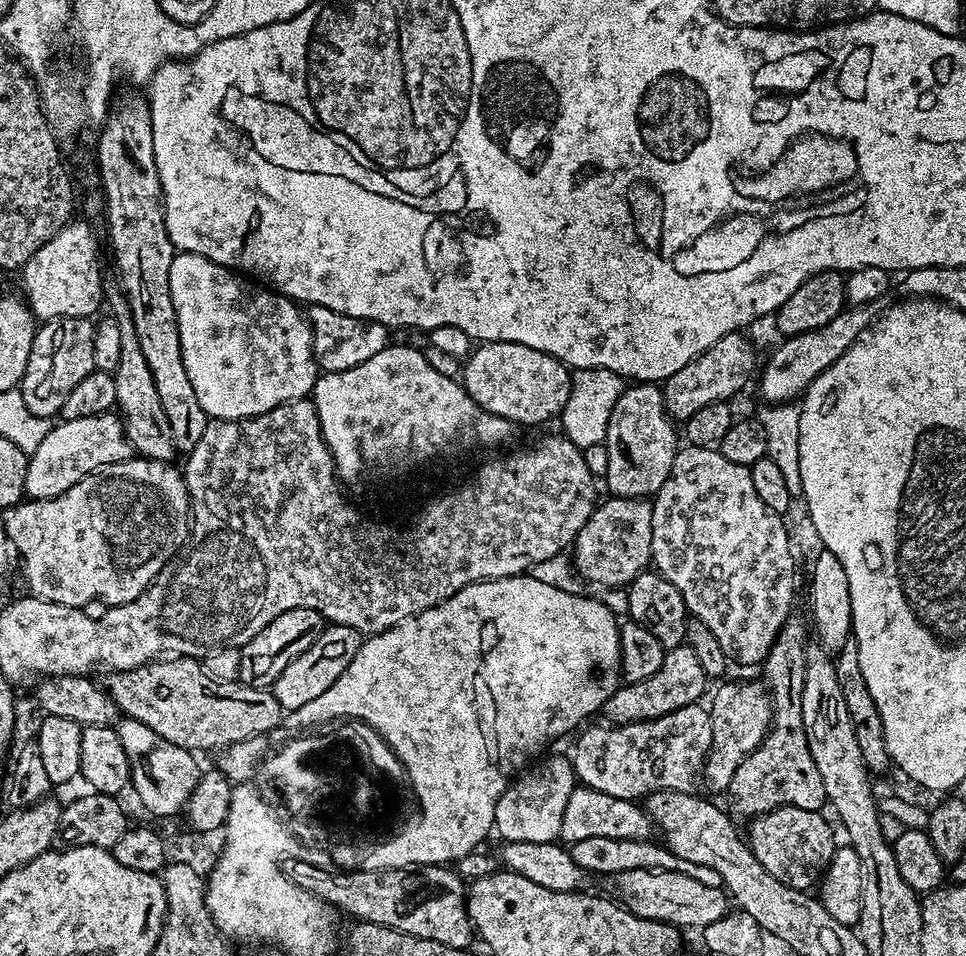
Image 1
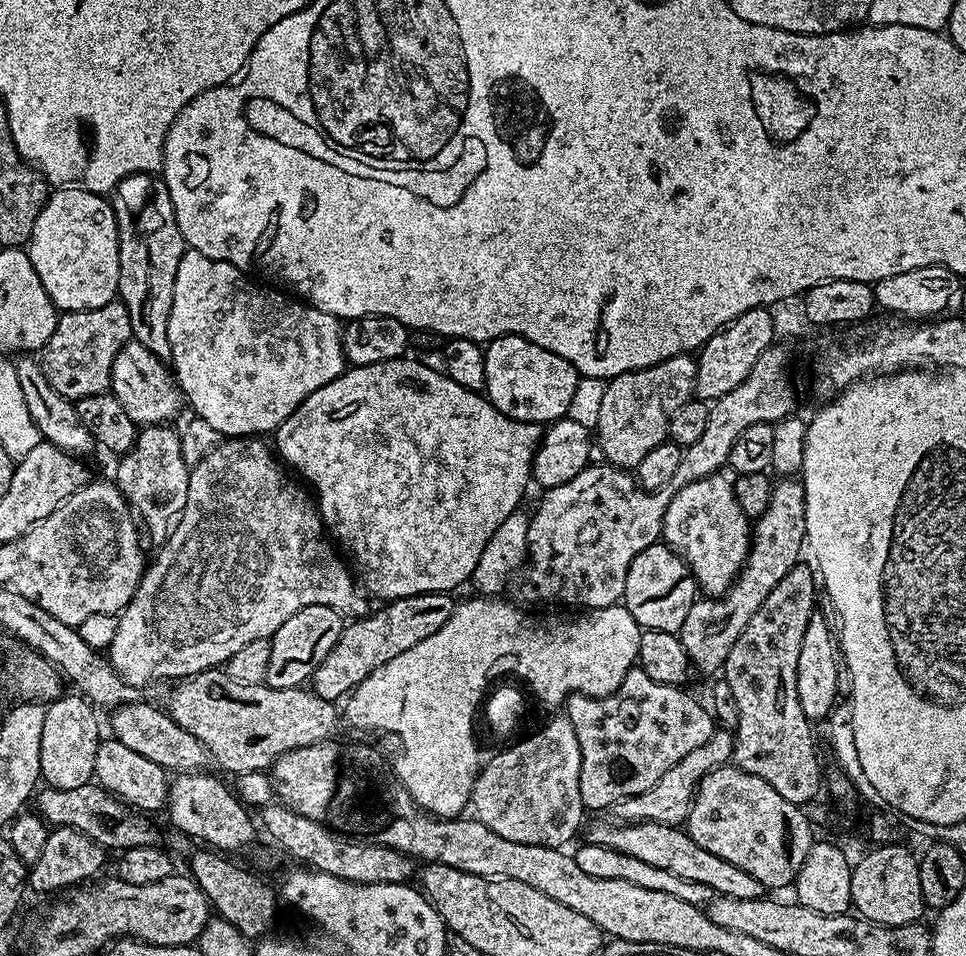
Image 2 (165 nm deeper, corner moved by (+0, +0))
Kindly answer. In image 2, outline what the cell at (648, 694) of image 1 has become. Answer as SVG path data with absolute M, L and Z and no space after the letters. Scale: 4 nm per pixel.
M780 478L772 485L770 506L766 514L755 517L752 530L752 548L744 563L744 569L736 580L721 596L697 598L686 614L678 633L684 642L691 667L700 672L719 673L726 658L738 642L738 634L746 630L750 618L766 602L770 590L790 574L796 564L801 563L800 551L806 548L806 502L804 486L796 478Z

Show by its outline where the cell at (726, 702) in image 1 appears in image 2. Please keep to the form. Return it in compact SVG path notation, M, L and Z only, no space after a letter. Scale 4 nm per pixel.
M715 729L710 738L698 746L697 750L692 750L682 758L677 765L666 770L665 774L659 778L658 782L649 790L642 794L631 796L624 799L614 806L614 813L619 821L623 823L644 823L652 821L655 824L674 825L679 827L683 825L688 818L689 806L692 805L692 799L696 795L696 785L708 773L716 768L727 765L735 753L735 737L729 729Z

